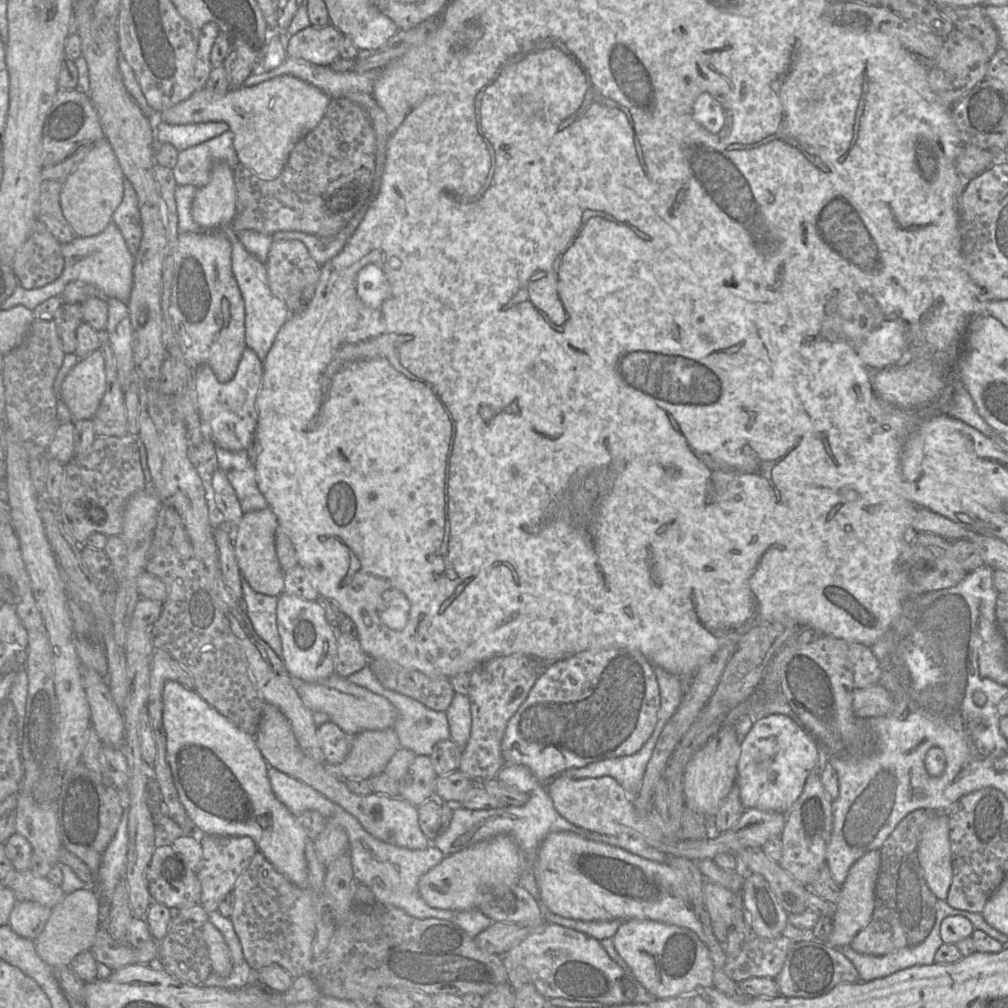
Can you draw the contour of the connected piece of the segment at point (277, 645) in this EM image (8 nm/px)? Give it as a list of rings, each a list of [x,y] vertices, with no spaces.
[[[242,579],[241,603],[257,635],[280,657],[282,643],[277,628],[277,603],[279,596],[269,596],[254,591]]]

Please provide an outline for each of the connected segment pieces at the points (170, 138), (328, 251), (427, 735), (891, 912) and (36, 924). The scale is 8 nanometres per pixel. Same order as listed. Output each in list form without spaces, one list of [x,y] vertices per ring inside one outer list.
[[[161,121],[157,127],[157,140],[153,142],[153,149],[156,151],[160,144],[169,143],[181,152],[217,137],[229,129],[227,123],[217,121],[185,125],[173,125]]]
[[[354,217],[338,234],[332,237],[320,237],[298,231],[279,231],[272,234],[271,238],[273,241],[298,240],[302,242],[310,256],[322,266],[341,252],[358,222]]]
[[[369,664],[360,671],[347,677],[348,681],[366,688],[371,692],[386,698],[399,712],[394,729],[400,741],[401,748],[413,751],[417,756],[430,756],[436,744],[450,739],[450,731],[446,712],[427,708],[419,701],[385,688],[376,678]]]
[[[917,809],[917,810],[909,813],[895,827],[893,832],[888,836],[888,838],[885,840],[882,847],[879,849],[880,857],[881,857],[881,864],[880,864],[880,869],[879,869],[878,878],[877,878],[877,882],[876,882],[876,888],[875,888],[875,904],[874,904],[872,919],[871,919],[870,923],[864,929],[859,931],[856,934],[856,936],[854,937],[854,939],[852,940],[849,947],[852,948],[854,951],[856,951],[860,954],[865,954],[865,955],[883,956],[886,954],[894,953],[894,952],[896,952],[902,948],[905,948],[905,947],[916,946],[916,945],[922,943],[927,938],[927,936],[931,933],[933,926],[935,924],[935,921],[936,921],[936,902],[937,902],[938,898],[930,890],[930,888],[928,887],[928,885],[924,879],[923,870],[920,866],[920,862],[918,859],[918,845],[919,845],[922,831],[923,831],[925,825],[928,823],[928,821],[930,819],[937,816],[937,814],[939,812],[944,812],[944,811],[934,811],[934,810],[930,810],[930,809]]]
[[[16,901],[8,926],[19,936],[35,940],[42,932],[52,909],[31,901]]]

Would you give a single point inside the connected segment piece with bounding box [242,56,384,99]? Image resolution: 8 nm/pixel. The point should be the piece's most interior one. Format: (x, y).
(335, 84)

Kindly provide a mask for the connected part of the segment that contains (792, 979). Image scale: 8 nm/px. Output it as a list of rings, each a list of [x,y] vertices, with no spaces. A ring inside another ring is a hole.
[[[817,940],[794,942],[781,972],[775,978],[779,995],[784,997],[814,998],[830,992],[839,983],[853,983],[859,974],[841,949]]]

